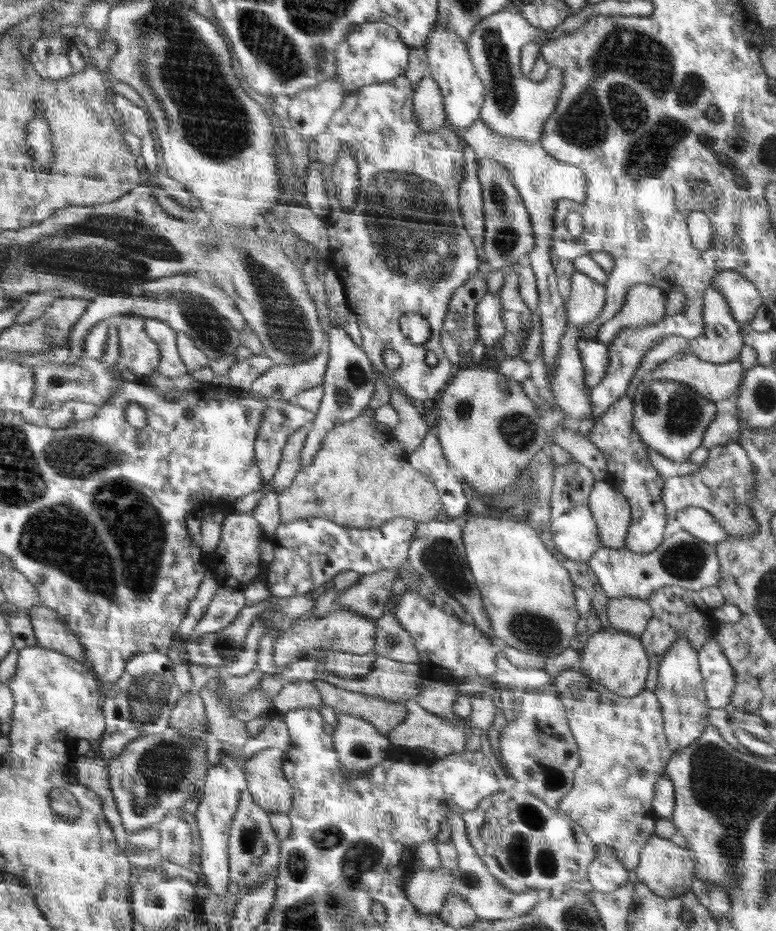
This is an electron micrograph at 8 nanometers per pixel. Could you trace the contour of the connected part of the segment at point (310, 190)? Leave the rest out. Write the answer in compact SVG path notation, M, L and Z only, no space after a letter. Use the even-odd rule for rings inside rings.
M318 158L309 164L307 177L304 182L305 200L314 214L325 218L329 214L329 194L323 179L323 166Z

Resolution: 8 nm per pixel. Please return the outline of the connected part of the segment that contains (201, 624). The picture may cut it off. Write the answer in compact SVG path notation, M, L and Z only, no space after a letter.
M220 586L204 616L192 629L190 638L221 631L232 624L232 621L246 605L243 590Z

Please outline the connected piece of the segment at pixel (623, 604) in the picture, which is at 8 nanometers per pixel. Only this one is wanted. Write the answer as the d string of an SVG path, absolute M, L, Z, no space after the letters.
M620 597L607 602L610 629L638 636L645 631L653 612L647 599Z

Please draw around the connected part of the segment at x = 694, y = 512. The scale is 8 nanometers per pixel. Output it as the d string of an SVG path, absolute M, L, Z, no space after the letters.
M687 507L678 511L676 518L681 530L711 545L731 540L731 536L714 518L714 515L704 508Z

